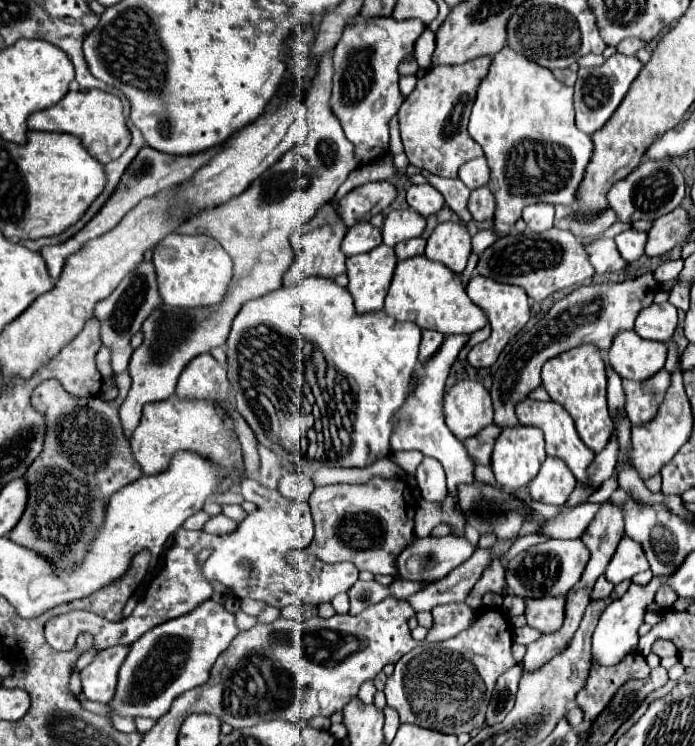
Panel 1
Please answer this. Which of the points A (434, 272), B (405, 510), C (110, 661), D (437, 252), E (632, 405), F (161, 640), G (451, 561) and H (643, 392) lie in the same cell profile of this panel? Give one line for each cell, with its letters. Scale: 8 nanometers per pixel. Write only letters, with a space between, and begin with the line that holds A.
A
B
C
D
E H
F
G

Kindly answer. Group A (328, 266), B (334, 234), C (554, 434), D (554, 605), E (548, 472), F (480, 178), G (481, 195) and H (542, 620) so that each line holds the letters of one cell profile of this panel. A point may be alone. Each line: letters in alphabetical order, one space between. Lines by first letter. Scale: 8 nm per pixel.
A B
C
D H
E
F
G

